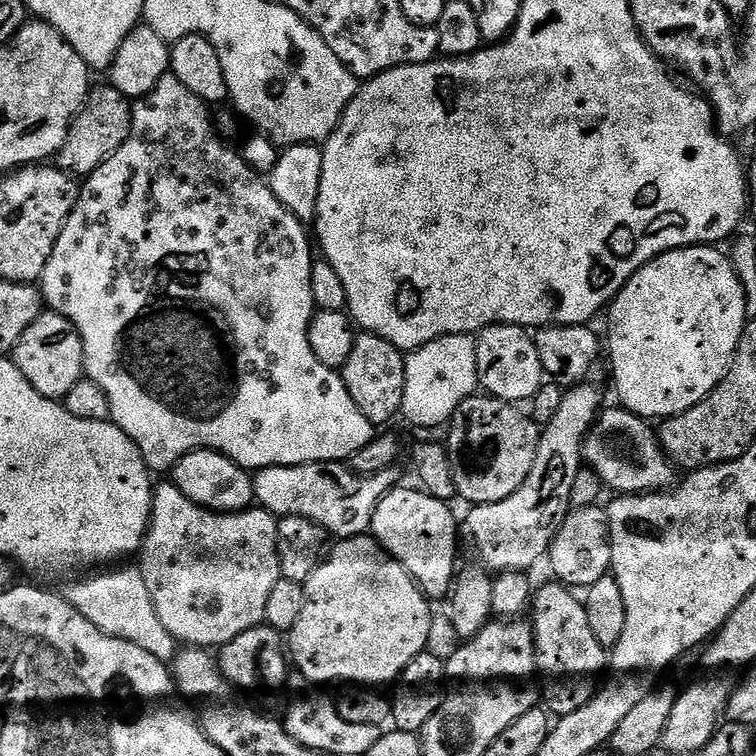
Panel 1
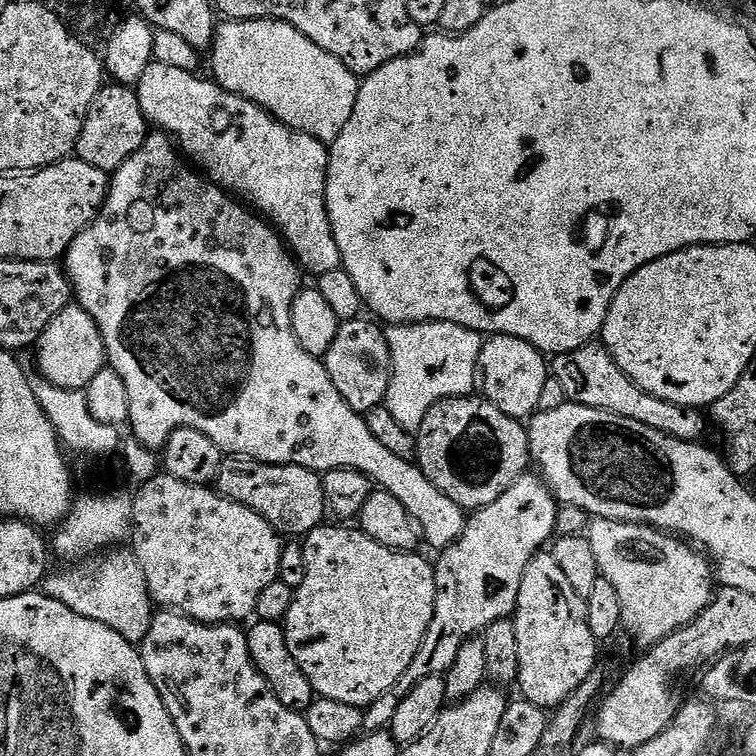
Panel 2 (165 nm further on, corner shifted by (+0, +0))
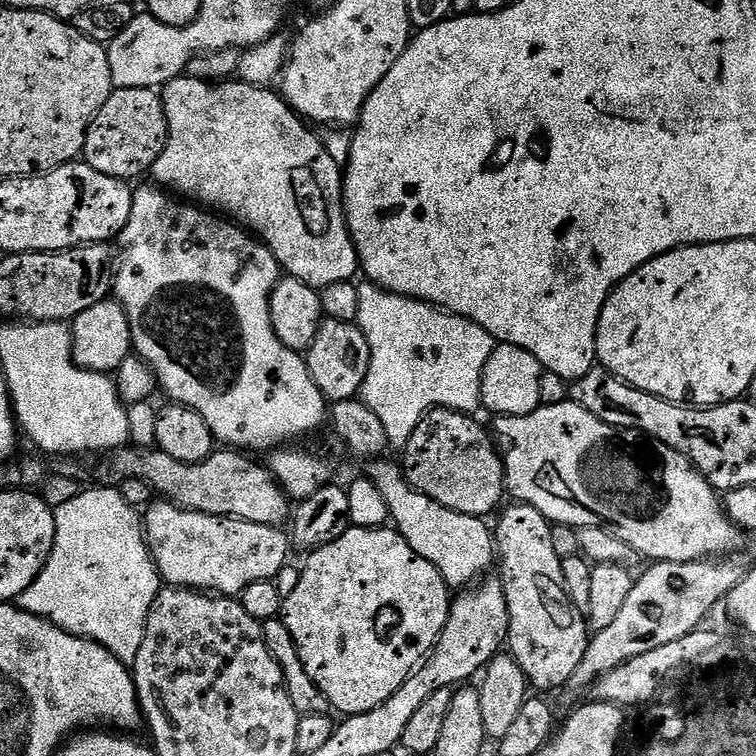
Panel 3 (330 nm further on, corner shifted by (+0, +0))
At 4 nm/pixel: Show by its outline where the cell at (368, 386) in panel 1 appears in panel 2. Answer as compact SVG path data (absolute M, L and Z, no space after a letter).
M364 319L343 321L330 350L322 357L330 382L334 382L334 390L338 390L346 406L358 414L366 414L383 405L392 377L390 346L385 329L375 319Z

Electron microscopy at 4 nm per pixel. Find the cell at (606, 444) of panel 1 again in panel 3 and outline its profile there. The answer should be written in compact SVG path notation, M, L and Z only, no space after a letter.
M565 402L558 406L541 406L535 408L530 414L525 416L497 416L494 423L494 439L504 457L504 482L506 492L513 501L534 506L552 524L568 524L571 528L601 528L614 538L626 542L626 546L632 548L637 557L645 556L648 562L694 562L705 558L715 557L717 554L732 554L736 548L746 539L745 533L732 523L732 519L724 513L724 506L721 497L713 488L710 481L704 477L696 467L678 450L658 442L653 436L648 436L645 432L639 432L633 428L615 428L602 418L594 418L590 410L571 402Z

